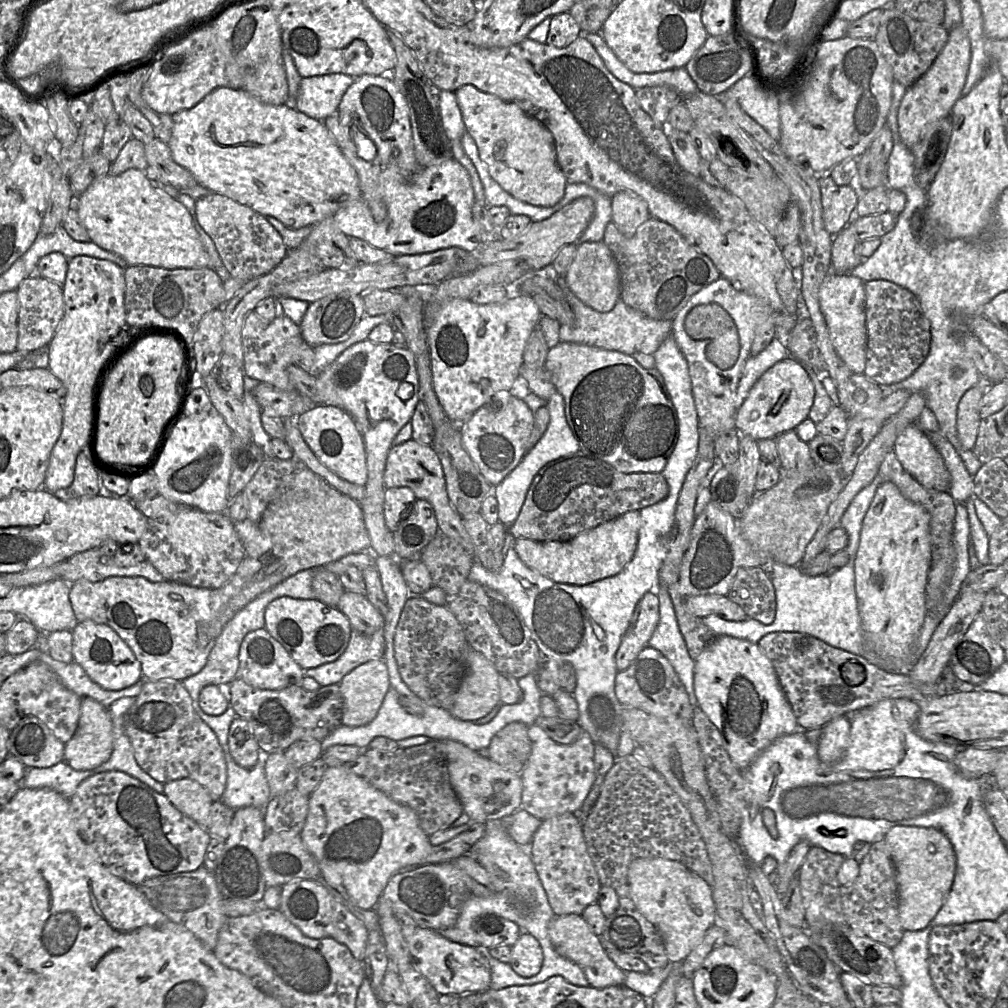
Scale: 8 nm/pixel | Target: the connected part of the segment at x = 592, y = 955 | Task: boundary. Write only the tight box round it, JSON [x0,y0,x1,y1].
[549,915,626,989]

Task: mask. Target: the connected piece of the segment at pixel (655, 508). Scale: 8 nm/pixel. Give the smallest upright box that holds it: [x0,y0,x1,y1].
[469,490,698,755]

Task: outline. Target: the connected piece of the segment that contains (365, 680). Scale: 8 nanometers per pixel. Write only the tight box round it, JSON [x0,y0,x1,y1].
[339,660,391,725]

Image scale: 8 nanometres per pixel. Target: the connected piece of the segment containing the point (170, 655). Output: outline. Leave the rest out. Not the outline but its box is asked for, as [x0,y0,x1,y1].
[69,463,371,681]

